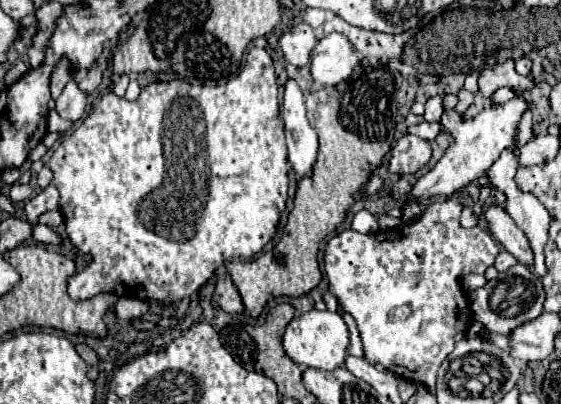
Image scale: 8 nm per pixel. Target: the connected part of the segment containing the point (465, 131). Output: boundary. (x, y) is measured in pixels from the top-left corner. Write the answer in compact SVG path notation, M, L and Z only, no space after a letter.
M516 95L514 99L510 99L498 107L484 107L484 111L478 113L472 121L464 121L454 111L444 113L442 125L446 131L452 133L452 143L446 149L444 157L436 163L436 167L430 173L426 173L422 179L418 179L418 183L412 189L412 197L414 199L428 199L432 195L450 197L464 185L476 181L476 177L480 177L482 173L486 173L492 167L492 163L496 161L496 157L500 157L500 153L504 149L512 149L512 145L516 143L520 119L530 107L532 107L532 103L528 99Z

